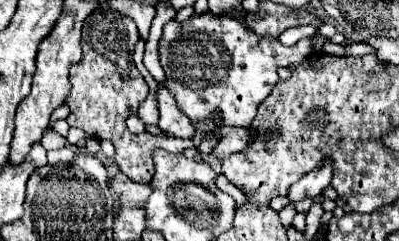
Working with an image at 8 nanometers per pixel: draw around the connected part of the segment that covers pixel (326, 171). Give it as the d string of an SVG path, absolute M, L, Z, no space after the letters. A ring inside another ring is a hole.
M326 161L326 165L322 165L320 169L314 169L308 175L304 175L300 181L296 181L288 191L288 199L290 203L302 201L306 197L314 199L330 185L330 181L332 181L332 165L330 161Z

